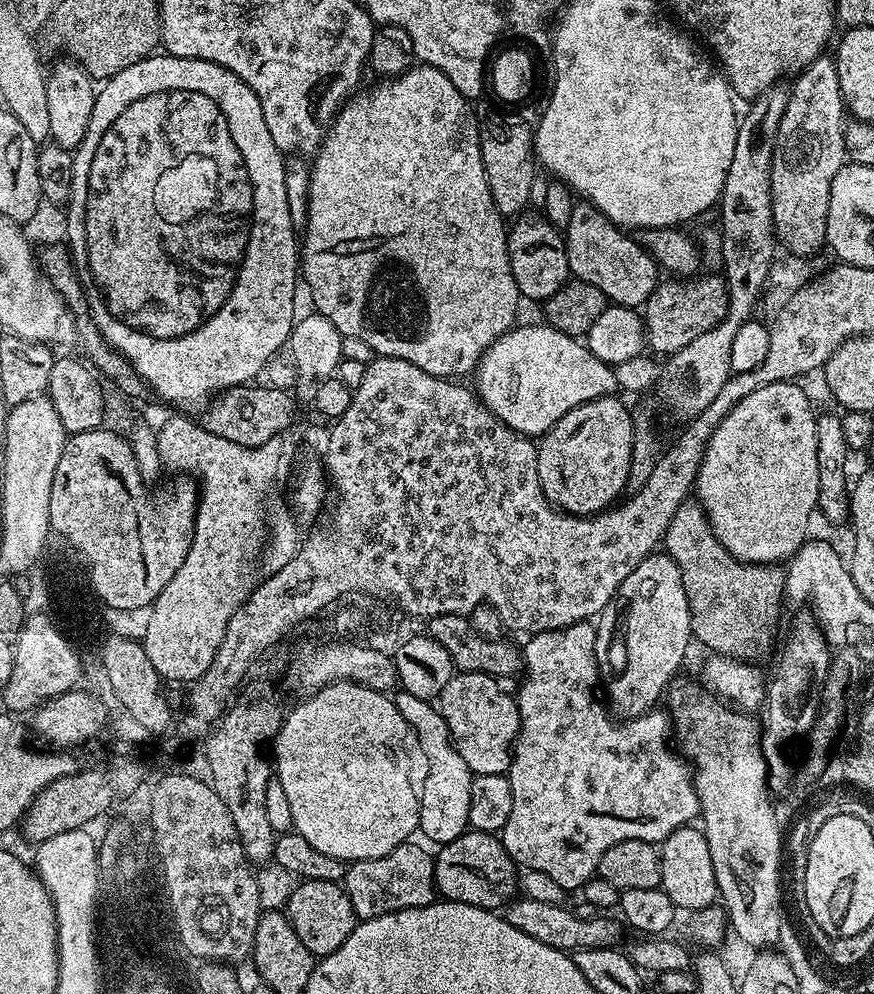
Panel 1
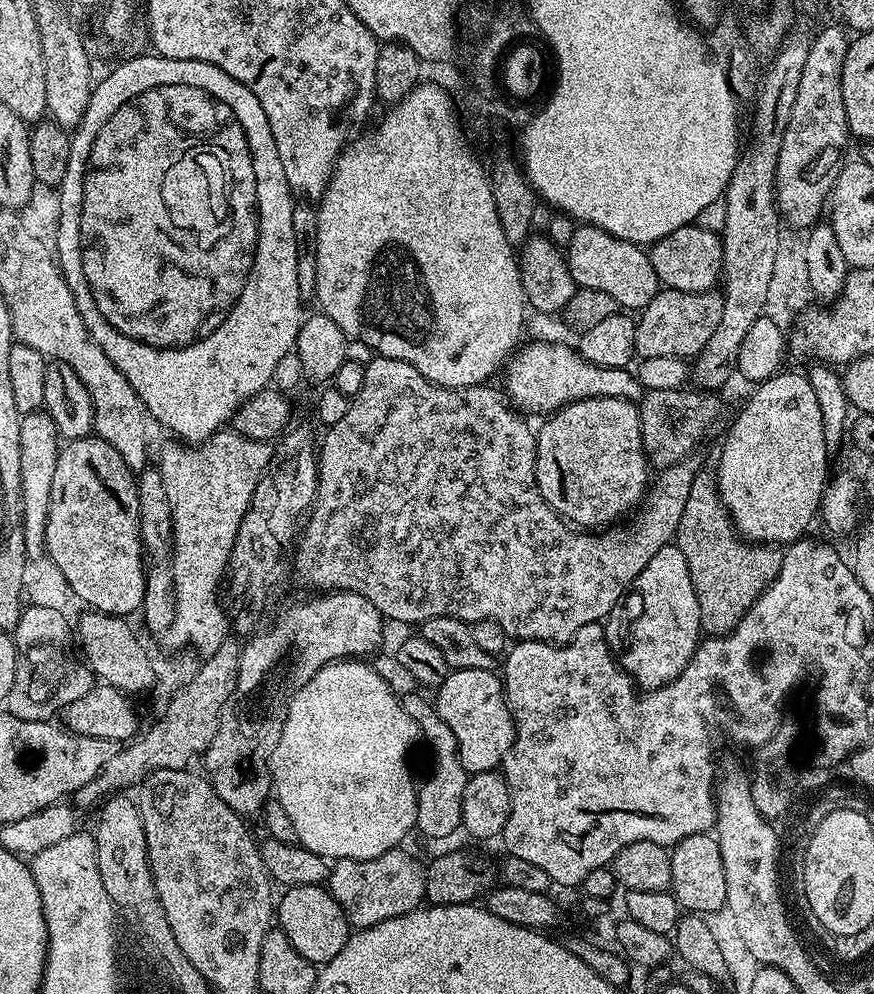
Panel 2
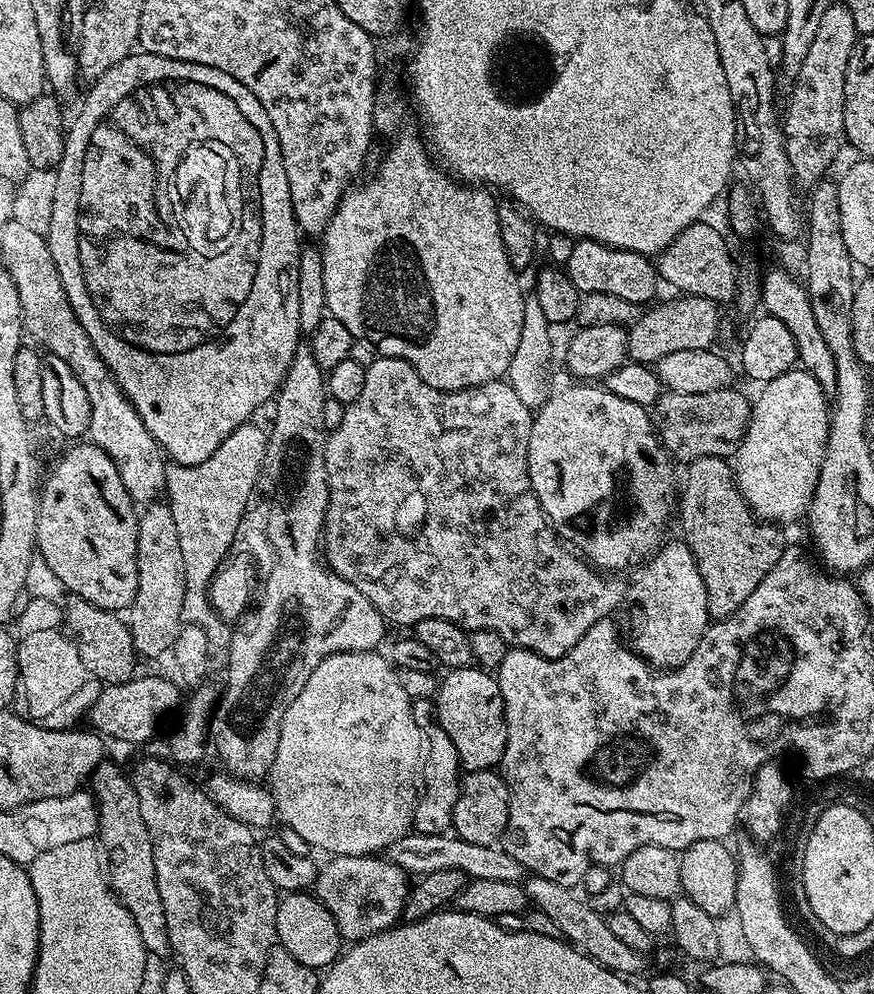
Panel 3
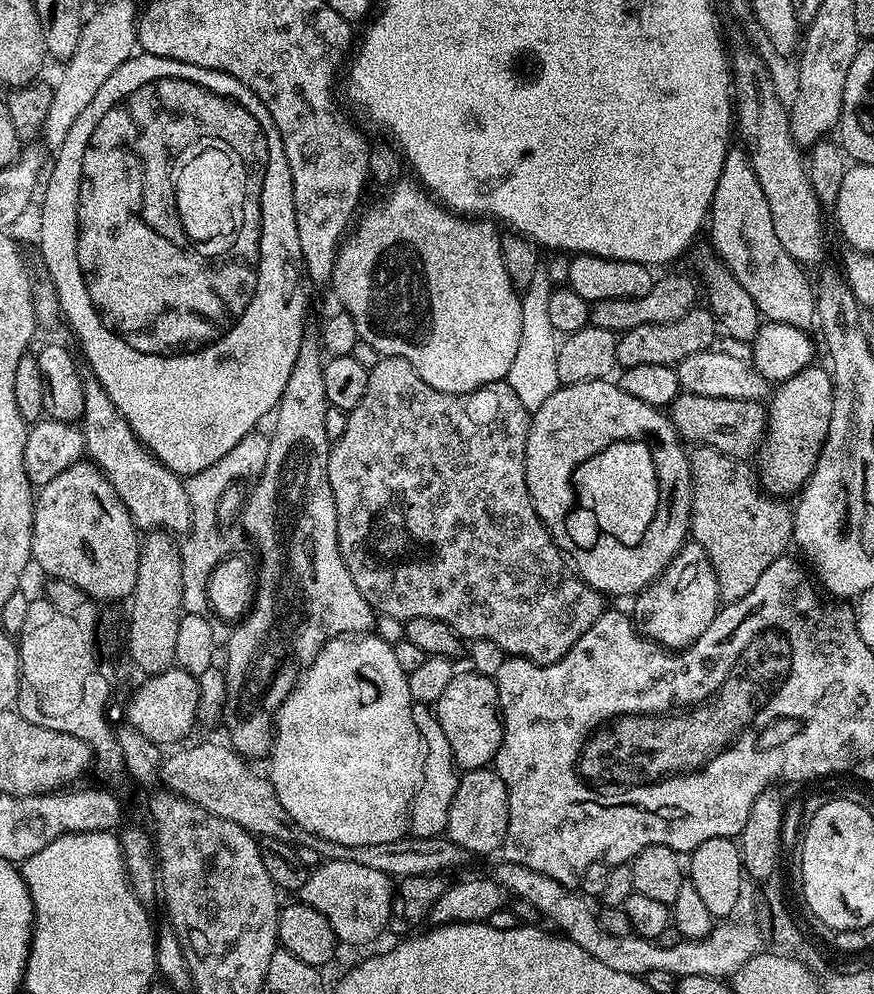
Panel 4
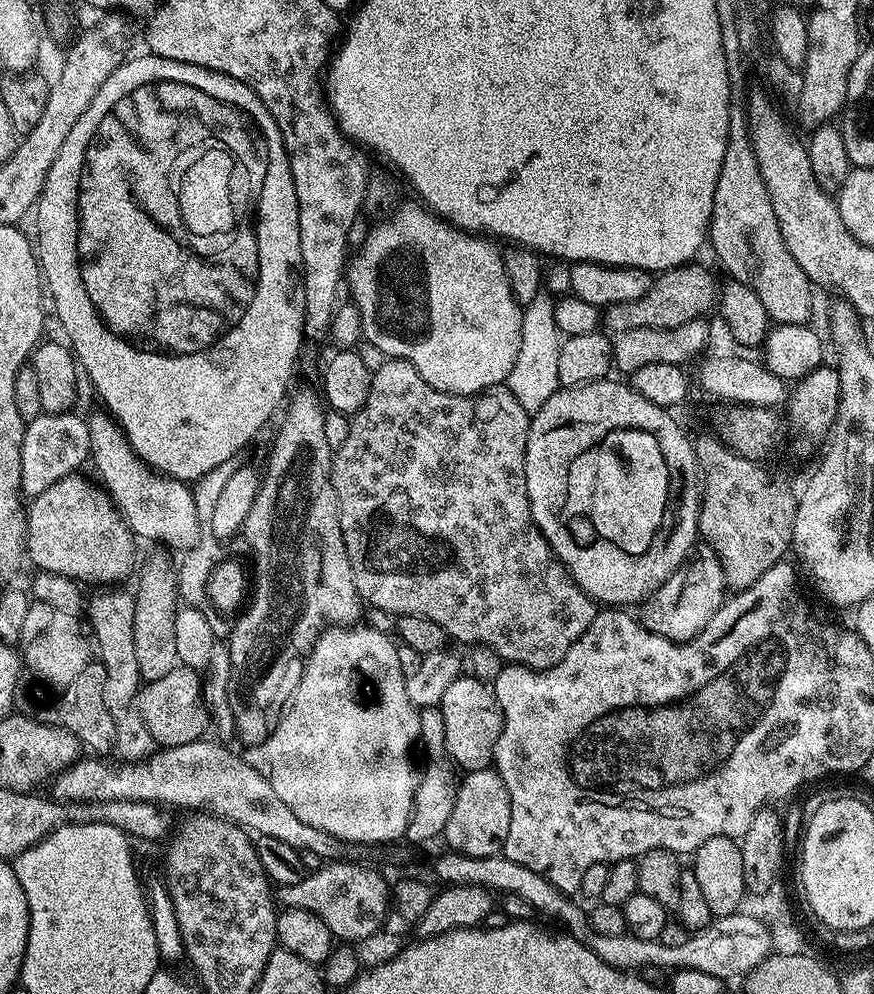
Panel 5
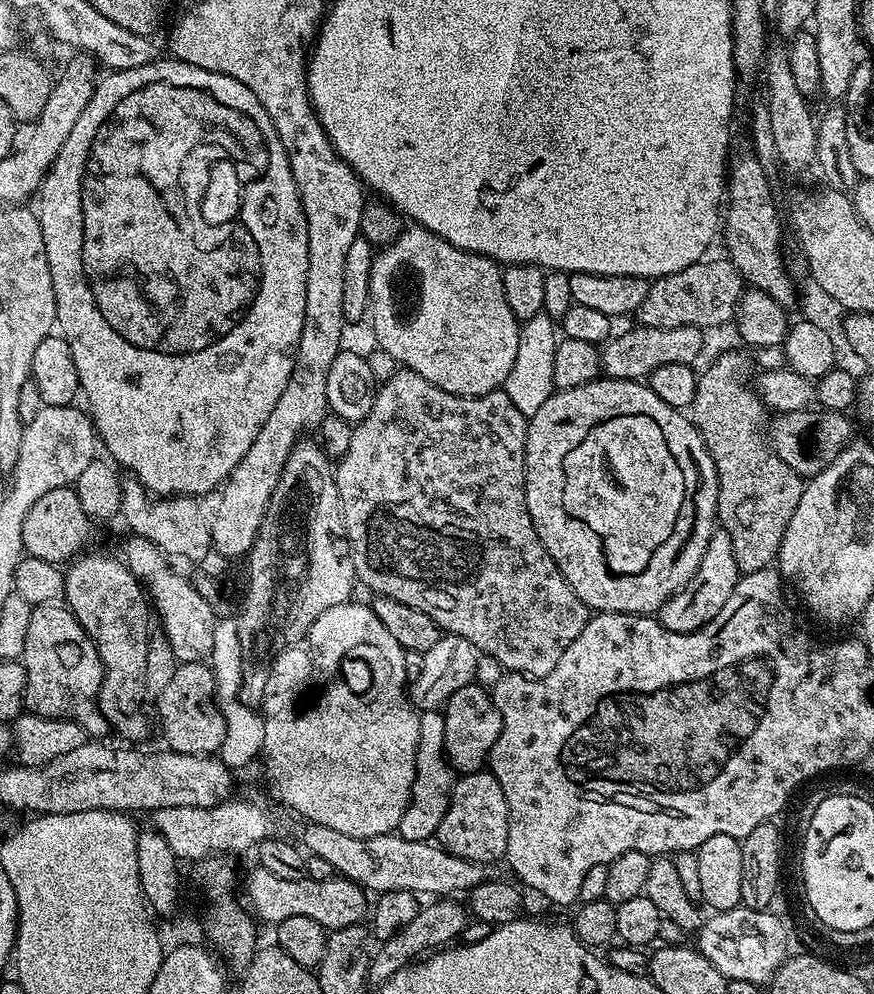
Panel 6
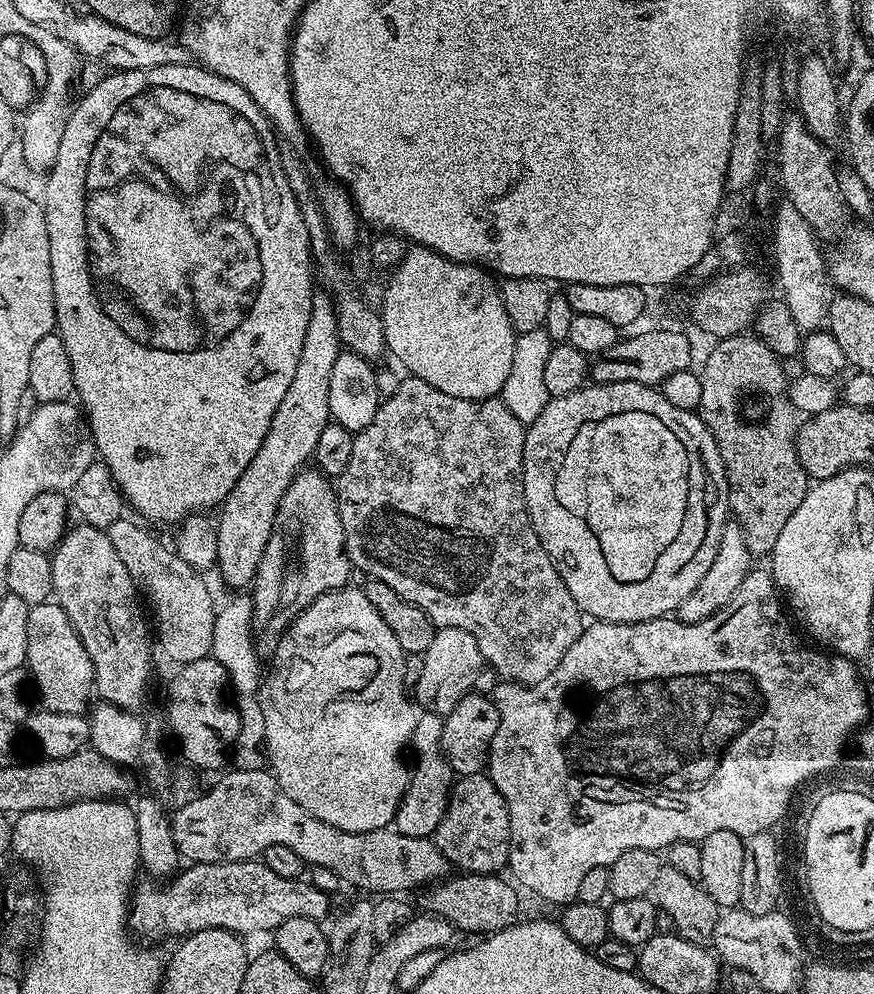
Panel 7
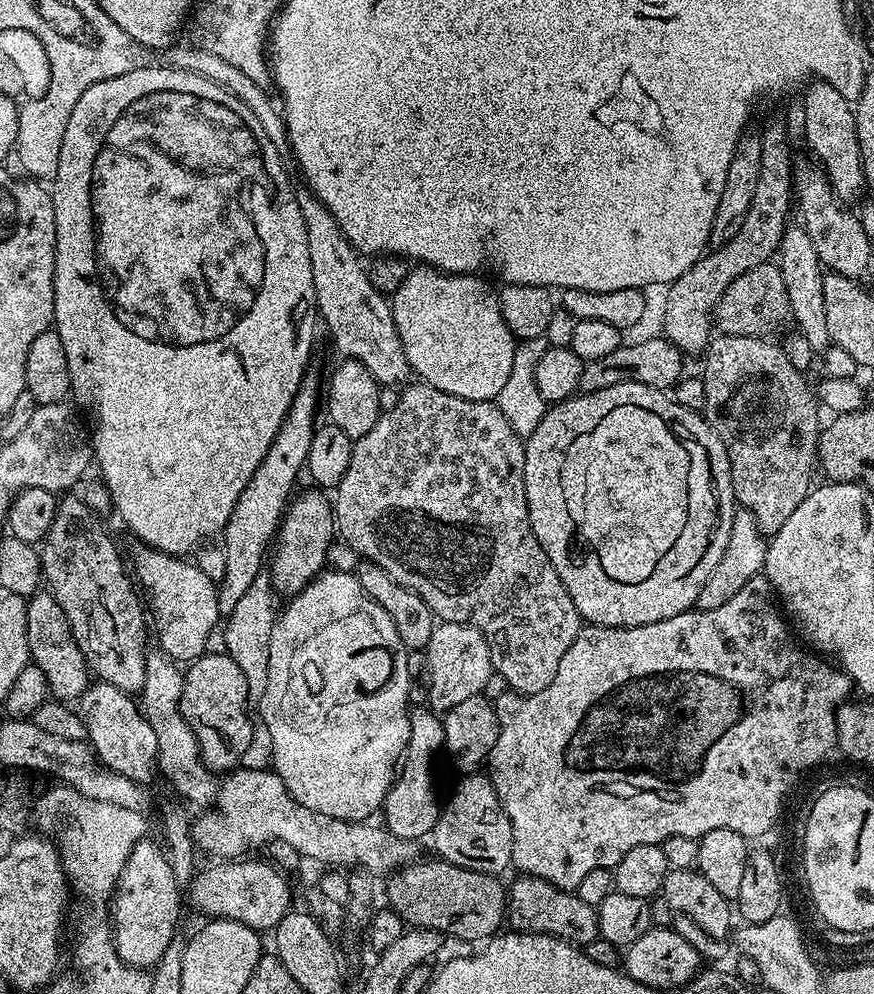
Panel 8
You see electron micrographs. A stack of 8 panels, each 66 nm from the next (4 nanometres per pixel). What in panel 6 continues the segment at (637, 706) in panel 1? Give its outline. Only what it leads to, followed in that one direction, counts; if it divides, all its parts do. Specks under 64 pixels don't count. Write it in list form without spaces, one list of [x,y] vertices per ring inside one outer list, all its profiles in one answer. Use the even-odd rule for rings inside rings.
[[[723,530],[712,533],[710,546],[706,546],[706,554],[690,582],[684,588],[679,588],[666,603],[662,605],[658,613],[658,619],[662,627],[671,632],[693,632],[698,630],[706,622],[726,606],[730,594],[734,594],[734,586],[740,581],[742,573],[738,562],[734,558],[734,546],[730,542],[730,534]]]

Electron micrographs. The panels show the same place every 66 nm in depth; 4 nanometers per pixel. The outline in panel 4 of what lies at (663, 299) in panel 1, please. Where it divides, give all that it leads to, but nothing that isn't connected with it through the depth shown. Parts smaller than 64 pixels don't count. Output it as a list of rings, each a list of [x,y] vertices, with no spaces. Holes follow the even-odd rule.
[[[697,306],[669,324],[634,326],[634,330],[619,333],[616,342],[616,362],[621,369],[655,364],[677,365],[695,352],[707,352],[716,340],[718,320],[707,307]]]

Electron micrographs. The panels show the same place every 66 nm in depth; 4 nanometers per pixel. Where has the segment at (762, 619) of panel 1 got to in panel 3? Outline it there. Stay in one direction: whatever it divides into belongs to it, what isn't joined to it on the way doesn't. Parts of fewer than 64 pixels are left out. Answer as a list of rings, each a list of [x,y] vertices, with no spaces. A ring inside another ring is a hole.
[[[700,457],[697,460],[688,462],[686,464],[686,470],[688,470],[688,477],[686,477],[685,480],[683,477],[682,491],[678,496],[678,520],[680,516],[680,528],[684,531],[684,533],[682,533],[682,539],[685,544],[690,546],[690,550],[698,562],[698,570],[702,574],[702,582],[706,582],[706,602],[708,603],[709,617],[723,618],[734,614],[734,610],[738,610],[738,606],[742,606],[742,602],[746,602],[746,598],[750,598],[750,594],[754,594],[754,590],[762,582],[762,578],[766,578],[766,574],[770,574],[770,570],[774,570],[774,562],[778,562],[778,558],[782,558],[786,547],[786,541],[784,541],[783,534],[780,533],[783,531],[781,531],[777,525],[767,520],[761,520],[760,517],[754,515],[752,507],[744,501],[742,494],[738,490],[733,465],[729,463],[725,457]]]

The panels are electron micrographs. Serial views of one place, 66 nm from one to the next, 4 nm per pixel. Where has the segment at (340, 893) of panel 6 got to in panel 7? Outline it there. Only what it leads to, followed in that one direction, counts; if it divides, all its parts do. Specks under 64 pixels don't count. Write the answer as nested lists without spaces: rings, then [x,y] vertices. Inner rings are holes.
[[[259,859],[239,860],[229,864],[192,864],[185,872],[184,870],[185,868],[167,883],[144,878],[144,881],[141,879],[135,885],[130,897],[128,927],[137,937],[140,935],[144,940],[160,940],[164,935],[172,936],[175,932],[187,934],[215,928],[217,925],[237,934],[245,934],[244,932],[272,934],[278,926],[282,926],[282,922],[286,922],[286,918],[310,918],[323,921],[324,915],[328,912],[329,893],[316,889],[304,878],[299,880],[282,878],[282,874],[274,874],[274,870],[270,870],[270,866],[266,866]]]

